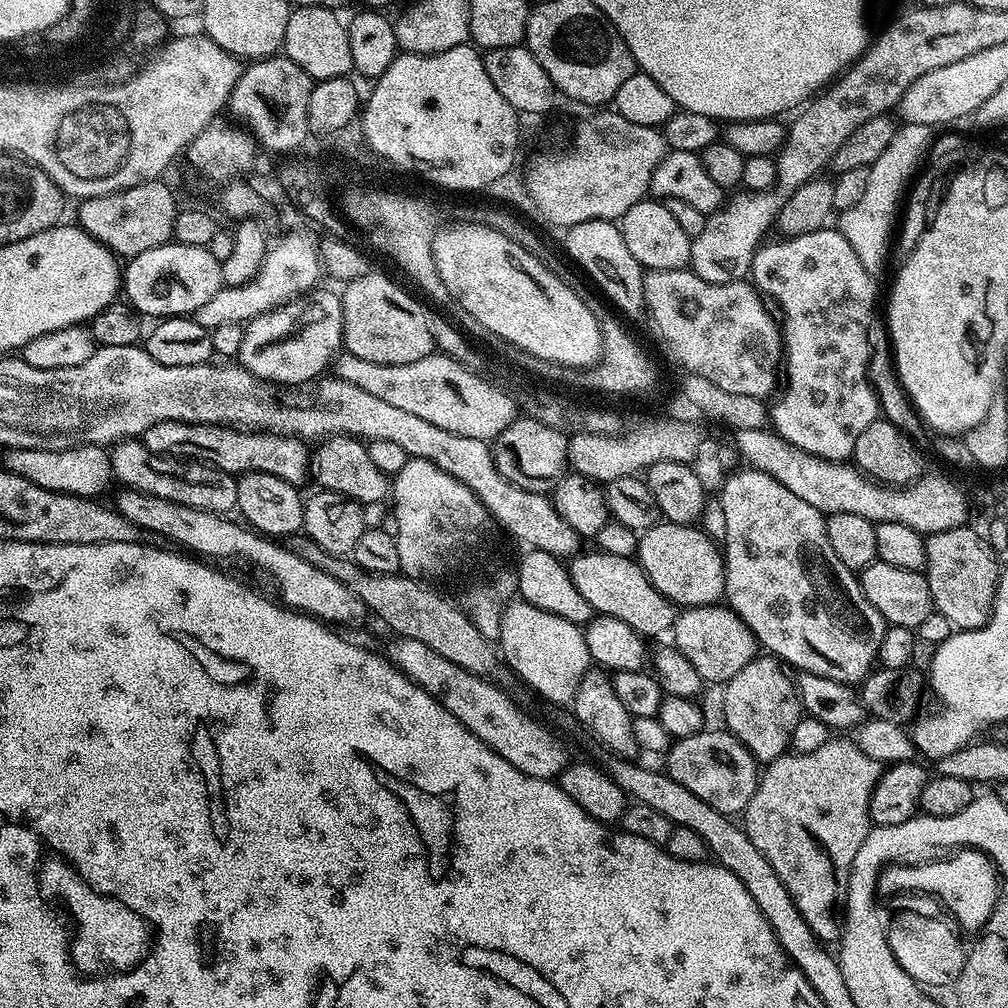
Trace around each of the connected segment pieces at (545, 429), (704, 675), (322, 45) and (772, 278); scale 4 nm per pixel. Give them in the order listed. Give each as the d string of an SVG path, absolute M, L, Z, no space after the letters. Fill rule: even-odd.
M518 418L491 445L492 457L502 474L510 482L531 492L551 493L556 484L569 471L568 441L563 432L533 418Z
M720 602L683 609L676 617L670 636L676 639L674 647L690 660L702 680L709 685L723 685L758 655L756 636L750 626L746 626L739 614Z
M318 6L293 7L288 13L283 55L289 56L294 63L302 66L302 70L306 70L306 74L316 82L348 76L353 71L348 25L336 15L333 9Z
M825 226L818 229L817 232L807 232L801 236L783 239L782 242L782 244L765 243L757 251L756 257L752 259L752 271L750 273L751 283L773 305L776 303L784 311L785 324L783 320L782 346L786 351L786 356L788 352L788 390L781 396L780 401L776 405L771 405L770 424L787 444L798 446L798 450L806 450L823 460L844 462L851 457L854 450L854 442L858 442L858 438L862 435L862 430L866 430L866 426L870 426L870 422L874 422L878 418L876 391L868 378L869 349L867 342L867 326L874 317L872 307L876 304L876 284L872 281L875 279L873 273L865 270L862 262L858 262L858 256L854 254L854 250L846 242L846 238L835 227Z

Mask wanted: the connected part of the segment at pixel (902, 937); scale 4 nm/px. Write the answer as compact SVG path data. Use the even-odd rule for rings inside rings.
M904 910L898 913L892 920L889 919L886 926L886 934L888 945L895 956L895 960L918 984L926 988L931 988L930 986L934 988L948 986L950 988L955 985L965 964L967 953L965 944L963 946L956 936L958 935L957 931L950 924L948 926L944 921L922 912Z

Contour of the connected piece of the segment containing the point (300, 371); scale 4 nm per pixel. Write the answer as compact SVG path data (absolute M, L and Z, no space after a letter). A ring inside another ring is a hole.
M309 290L303 296L279 304L278 307L255 316L244 324L242 350L238 357L239 367L245 368L257 381L269 380L272 384L304 384L312 380L320 371L331 365L337 352L341 351L344 338L341 297L332 292Z

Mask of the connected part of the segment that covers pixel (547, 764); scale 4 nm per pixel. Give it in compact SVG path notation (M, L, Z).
M396 638L393 641L393 644L386 649L388 659L418 686L422 686L422 690L426 690L434 699L440 701L442 706L446 706L446 710L450 710L450 714L454 714L454 718L458 718L458 722L462 722L462 726L466 726L466 730L470 730L470 734L474 734L482 742L486 742L486 746L490 746L498 755L506 758L506 762L510 762L510 766L543 780L559 777L560 773L568 767L570 757L564 753L559 738L550 729L543 728L534 717L527 716L502 689L492 685L491 679L475 676L462 670L462 666L454 666L454 662L446 662L446 658L434 654L434 650L430 650L430 646L422 646L422 642L417 640Z

